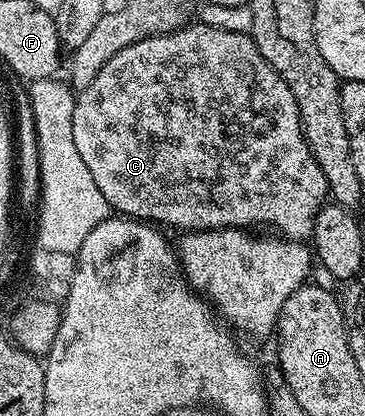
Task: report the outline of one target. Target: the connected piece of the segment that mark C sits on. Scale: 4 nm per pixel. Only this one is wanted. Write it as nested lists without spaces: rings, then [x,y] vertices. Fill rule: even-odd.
[[[202,21],[170,31],[167,35],[154,35],[137,41],[121,53],[109,57],[105,65],[89,81],[89,85],[78,92],[73,109],[74,144],[85,161],[86,168],[93,176],[94,184],[101,189],[102,196],[108,202],[110,210],[129,219],[138,219],[152,225],[159,224],[164,228],[176,227],[179,233],[192,231],[220,231],[223,227],[250,228],[256,223],[259,229],[274,229],[282,238],[296,241],[307,241],[315,234],[317,213],[328,202],[325,173],[313,157],[309,145],[303,136],[297,113],[297,101],[289,93],[289,85],[261,57],[255,40],[248,33],[233,33],[229,29],[217,29]]]

